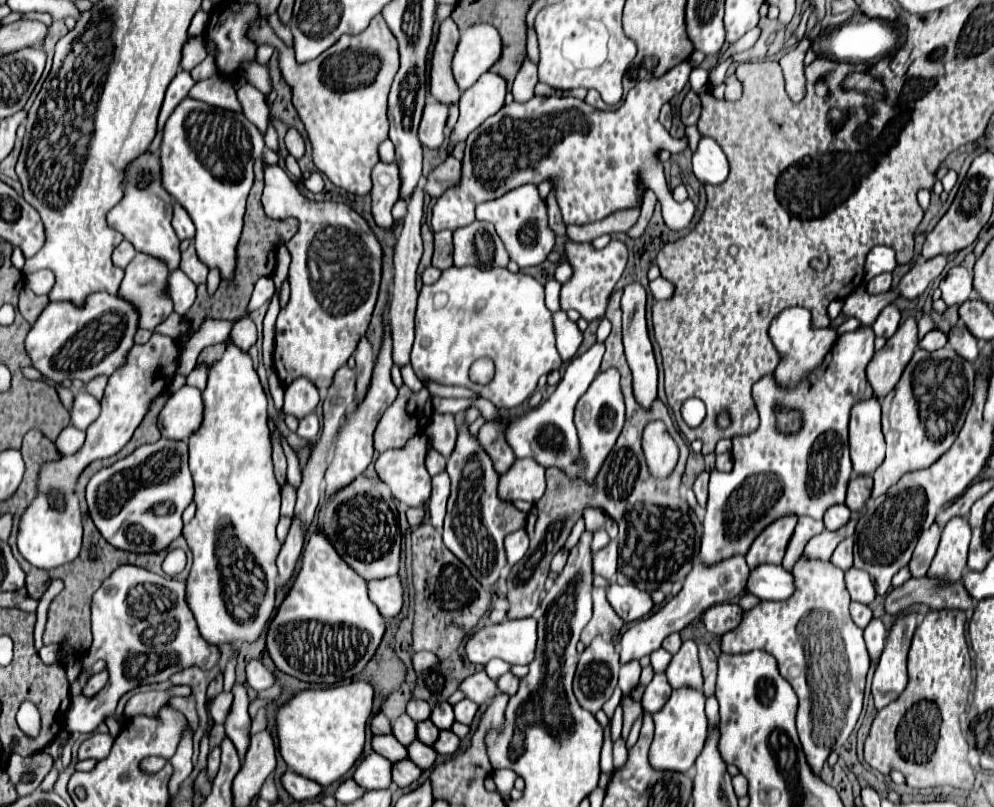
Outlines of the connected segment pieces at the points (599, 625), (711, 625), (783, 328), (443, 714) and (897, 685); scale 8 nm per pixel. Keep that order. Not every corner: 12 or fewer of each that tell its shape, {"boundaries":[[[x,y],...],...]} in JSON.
{"boundaries":[[[593,588],[593,618],[581,632],[585,646],[597,634],[617,634],[625,624]],[[717,604],[701,614],[711,634],[723,636],[741,622],[737,604]],[[785,308],[769,326],[781,354],[775,380],[795,386],[835,344],[805,308]],[[437,702],[431,720],[439,730],[455,722],[451,704]],[[917,612],[897,616],[871,686],[877,710],[907,686]]]}

